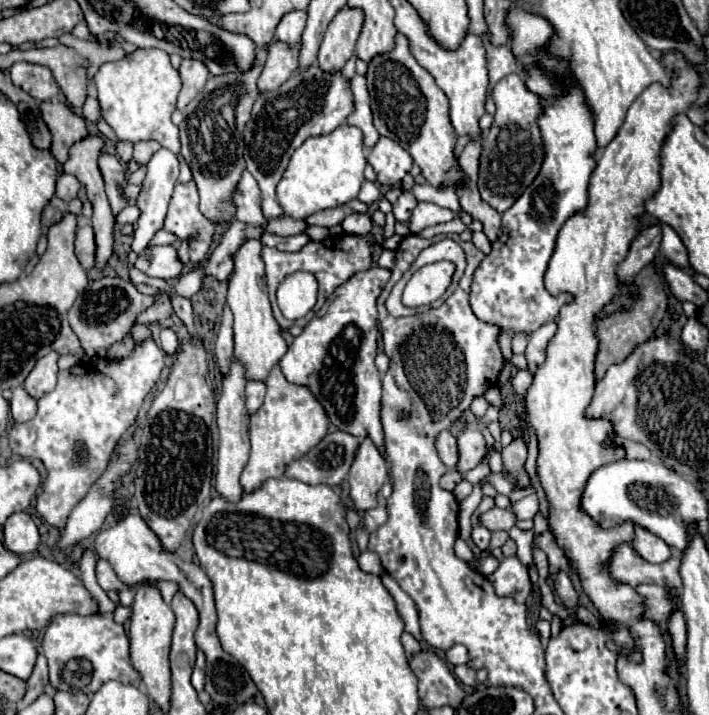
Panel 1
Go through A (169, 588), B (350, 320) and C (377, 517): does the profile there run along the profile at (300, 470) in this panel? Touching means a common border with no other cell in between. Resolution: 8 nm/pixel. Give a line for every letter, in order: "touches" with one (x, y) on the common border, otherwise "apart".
A: apart
B: touches (347, 432)
C: apart

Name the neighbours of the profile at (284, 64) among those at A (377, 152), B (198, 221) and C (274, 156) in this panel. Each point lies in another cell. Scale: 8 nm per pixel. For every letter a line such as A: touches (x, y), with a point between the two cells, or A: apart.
A: apart
B: apart
C: touches (280, 84)

